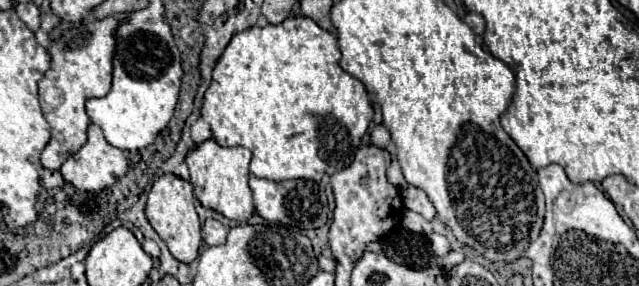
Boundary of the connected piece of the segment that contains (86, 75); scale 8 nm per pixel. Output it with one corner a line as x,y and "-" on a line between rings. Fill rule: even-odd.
108,16
96,22
84,20
76,22
72,28
64,30
58,40
48,48
50,68
38,82
40,106
44,118
50,124
52,138
40,154
40,164
50,170
58,170
62,162
72,156
86,142
86,128
90,118
86,114
86,100
106,96
112,86
112,58
116,48
116,28
122,16

